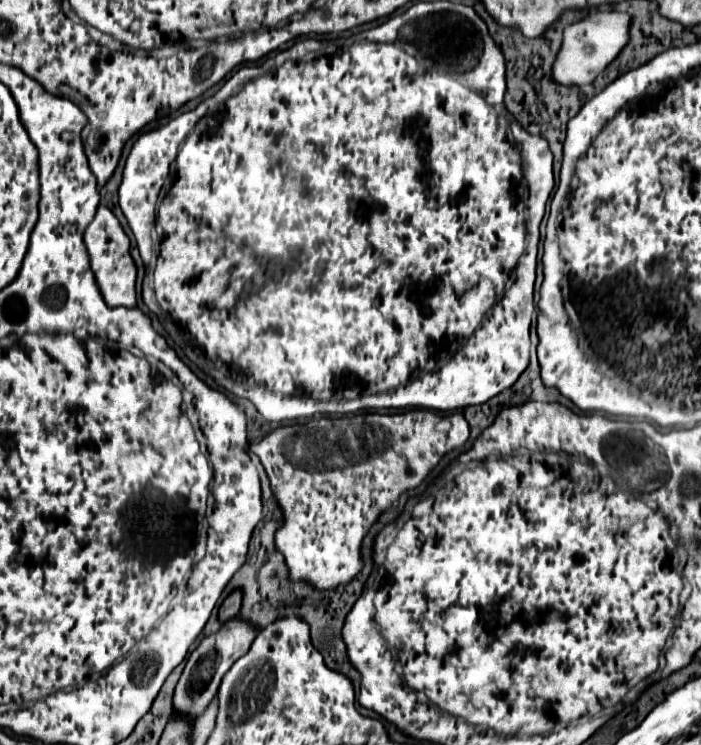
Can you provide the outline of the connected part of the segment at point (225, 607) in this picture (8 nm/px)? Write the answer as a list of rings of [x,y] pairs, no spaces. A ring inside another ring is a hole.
[[[233,590],[233,592],[223,600],[223,604],[221,604],[221,608],[219,608],[219,620],[221,620],[221,622],[225,622],[225,620],[229,620],[229,618],[233,618],[233,616],[239,614],[241,598],[243,598],[243,592],[241,592],[241,590]]]

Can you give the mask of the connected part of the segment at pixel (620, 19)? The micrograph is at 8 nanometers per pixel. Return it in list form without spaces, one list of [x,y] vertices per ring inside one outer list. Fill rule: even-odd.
[[[599,10],[581,22],[575,22],[563,30],[563,42],[553,64],[553,80],[565,86],[585,86],[591,84],[605,68],[617,58],[621,48],[629,42],[629,12],[619,10]]]

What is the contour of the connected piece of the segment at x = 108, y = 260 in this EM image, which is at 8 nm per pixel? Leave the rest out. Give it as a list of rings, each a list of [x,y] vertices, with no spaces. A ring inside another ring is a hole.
[[[107,220],[103,226],[89,226],[85,230],[85,246],[89,250],[91,258],[91,270],[97,278],[97,284],[103,292],[103,298],[107,306],[125,306],[125,308],[135,308],[137,306],[137,294],[135,294],[135,278],[137,278],[137,268],[135,262],[129,254],[129,238],[123,232],[121,224],[109,226]]]

